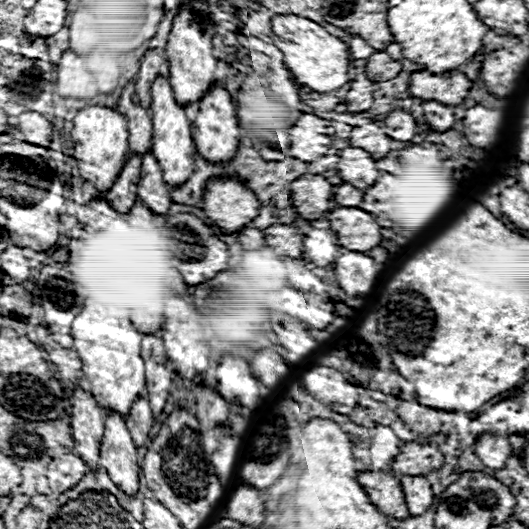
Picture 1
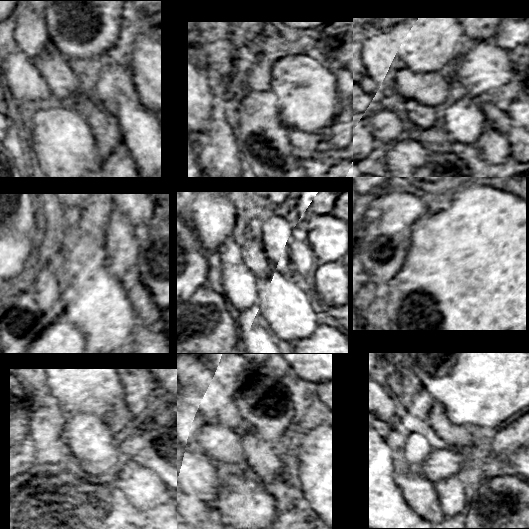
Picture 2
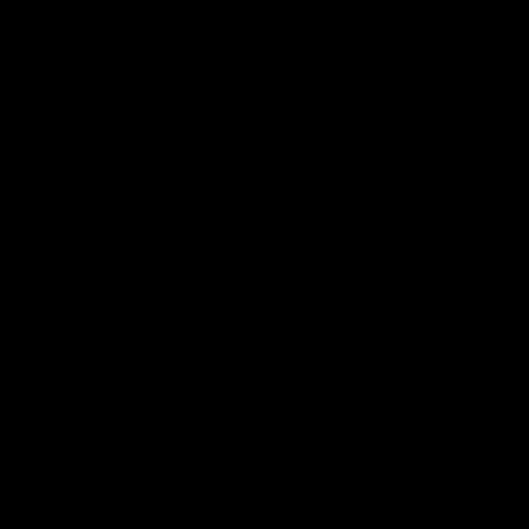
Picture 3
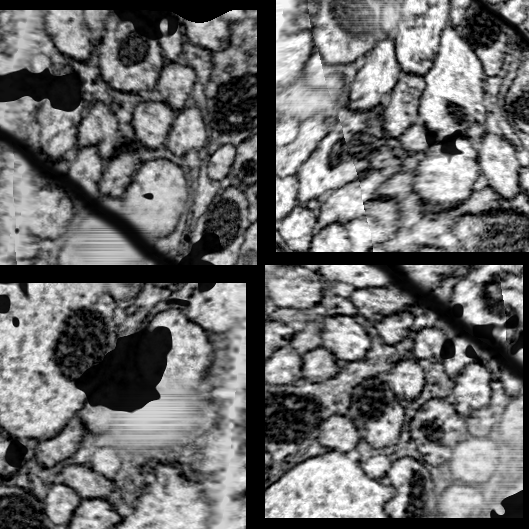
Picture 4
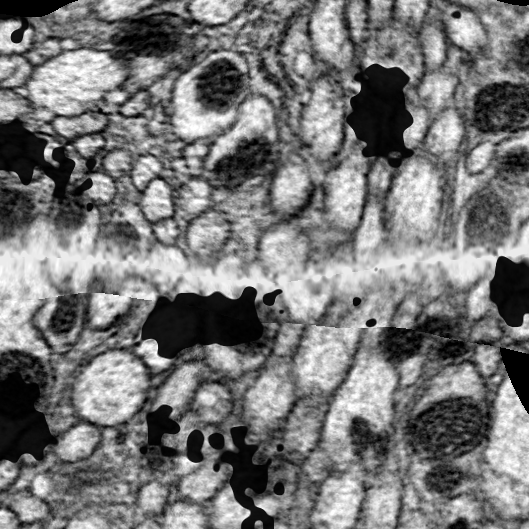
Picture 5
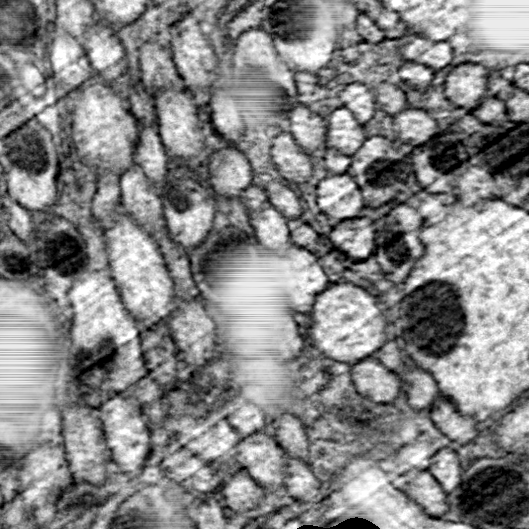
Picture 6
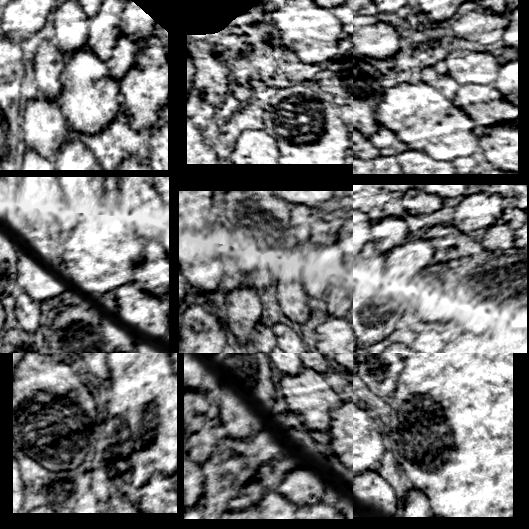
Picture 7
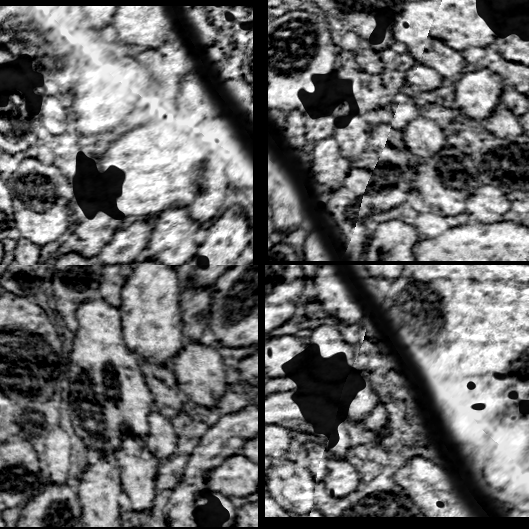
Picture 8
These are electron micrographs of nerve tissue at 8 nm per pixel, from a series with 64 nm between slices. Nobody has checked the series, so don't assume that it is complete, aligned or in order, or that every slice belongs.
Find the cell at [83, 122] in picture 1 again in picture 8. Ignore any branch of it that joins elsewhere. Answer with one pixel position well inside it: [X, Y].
[158, 171]

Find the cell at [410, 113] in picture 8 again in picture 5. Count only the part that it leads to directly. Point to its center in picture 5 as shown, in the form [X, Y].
[118, 163]

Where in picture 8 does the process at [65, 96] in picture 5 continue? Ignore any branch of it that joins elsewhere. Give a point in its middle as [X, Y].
[448, 8]

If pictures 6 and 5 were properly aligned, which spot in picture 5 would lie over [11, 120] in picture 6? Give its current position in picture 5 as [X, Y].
[499, 197]

